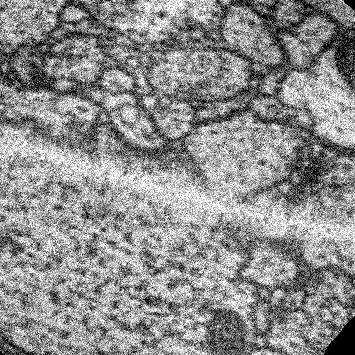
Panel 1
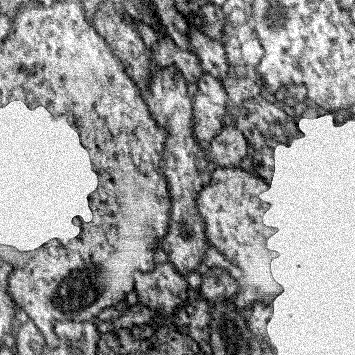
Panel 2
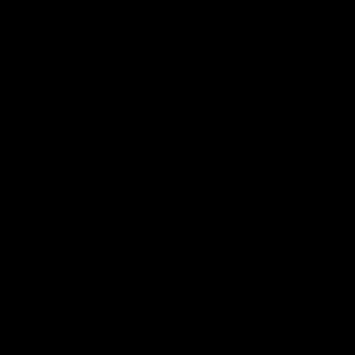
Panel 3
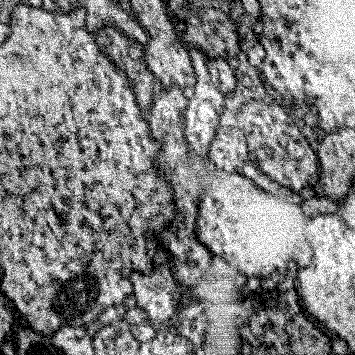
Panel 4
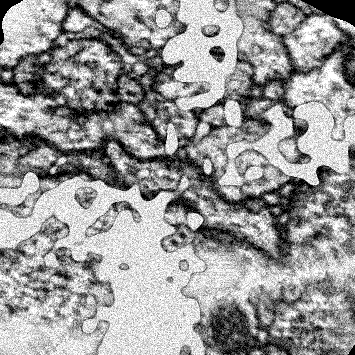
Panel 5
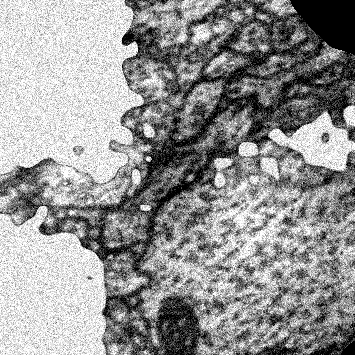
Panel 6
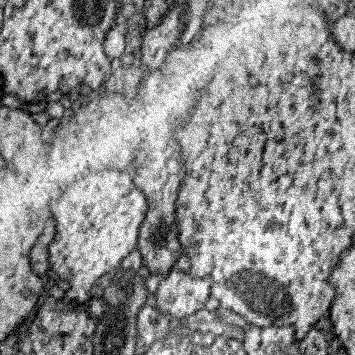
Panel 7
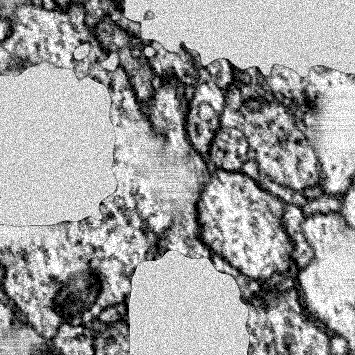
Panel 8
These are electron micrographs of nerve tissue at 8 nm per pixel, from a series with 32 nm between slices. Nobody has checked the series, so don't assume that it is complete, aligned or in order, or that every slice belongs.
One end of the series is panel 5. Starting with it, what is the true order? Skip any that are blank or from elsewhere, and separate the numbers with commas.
5, 1, 4, 8, 6, 2, 7

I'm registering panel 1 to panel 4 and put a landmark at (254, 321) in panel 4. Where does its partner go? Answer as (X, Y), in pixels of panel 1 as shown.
(326, 200)

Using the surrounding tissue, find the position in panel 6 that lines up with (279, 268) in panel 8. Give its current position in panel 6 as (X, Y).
(41, 180)

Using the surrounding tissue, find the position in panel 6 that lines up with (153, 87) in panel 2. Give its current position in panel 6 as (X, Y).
(254, 125)

